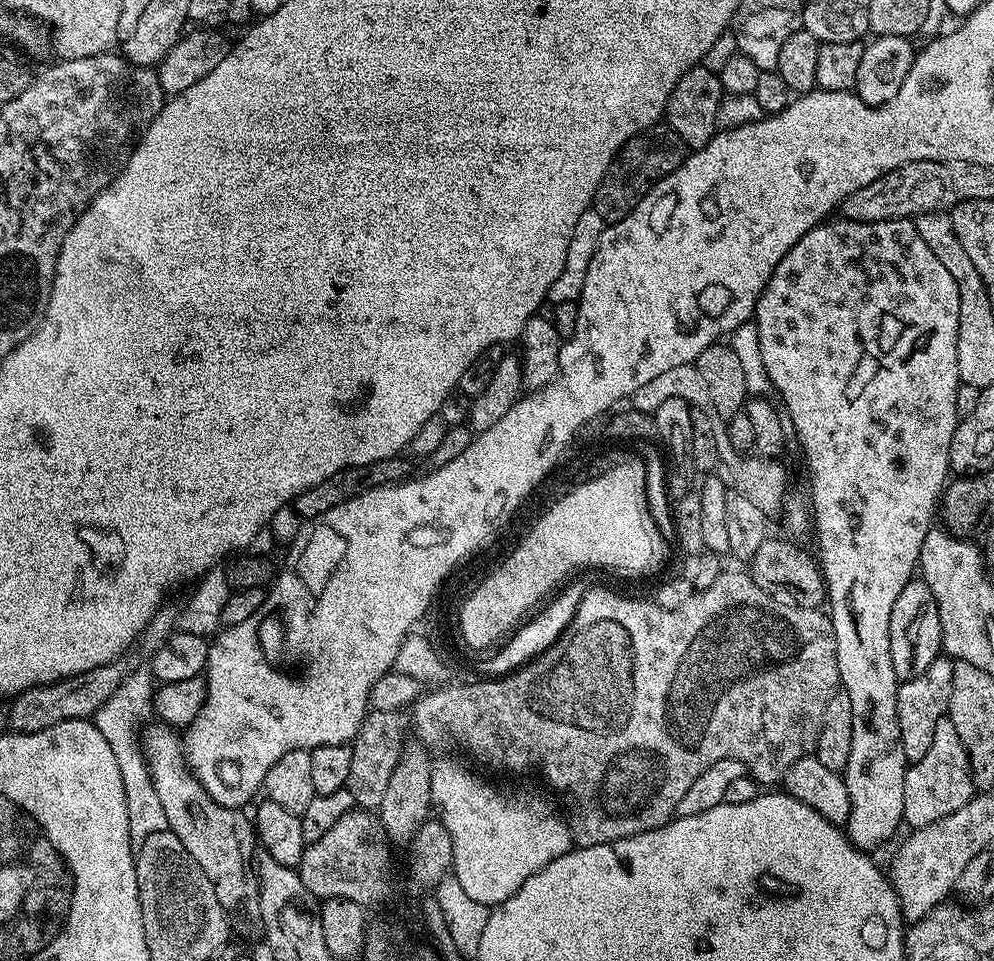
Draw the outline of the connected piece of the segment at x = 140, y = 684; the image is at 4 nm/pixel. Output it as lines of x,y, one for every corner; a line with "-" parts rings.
151,667
136,668
129,671
124,681
102,702
94,717
98,730
102,730
102,738
110,742
110,750
114,750
114,758
118,762
118,770
122,770
122,786
126,790
126,822
128,833
134,842
150,838
150,834
168,831
166,814
162,810
162,802
154,790
152,775
148,769
146,753
142,747
140,716
152,712
154,695
154,677

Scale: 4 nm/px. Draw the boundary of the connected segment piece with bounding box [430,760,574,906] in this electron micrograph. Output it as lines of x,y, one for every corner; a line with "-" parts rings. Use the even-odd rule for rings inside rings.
440,760
431,765
432,777
430,790
432,803
438,813
438,819
449,831
453,843
453,860
451,875
466,890
474,902
482,902
489,906
504,904
534,874
542,872
554,858
562,858
562,854
572,851
572,831
568,829
568,821
559,811
555,812
544,800
536,796
527,796
524,792
507,792
504,788
495,788
487,784
480,776
471,776
464,768
451,764
448,760

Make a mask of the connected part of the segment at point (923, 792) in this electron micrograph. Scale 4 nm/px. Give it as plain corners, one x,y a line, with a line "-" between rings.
947,718
934,726
934,739
930,750
921,760
909,763
904,779
904,824
909,829
930,826
930,822
938,822
938,818
946,818
946,814
954,814
974,795
972,763
968,760
968,751
962,746
962,738
958,738
958,730
954,730
954,722

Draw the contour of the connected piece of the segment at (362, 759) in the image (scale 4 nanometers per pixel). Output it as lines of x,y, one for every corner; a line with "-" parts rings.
369,711
364,717
355,740
351,741
353,758
346,786
350,794
354,794
354,802
361,809
379,809
386,786
389,785
390,776
398,766
401,753
406,748
404,728
400,725
400,718
402,718
400,712

